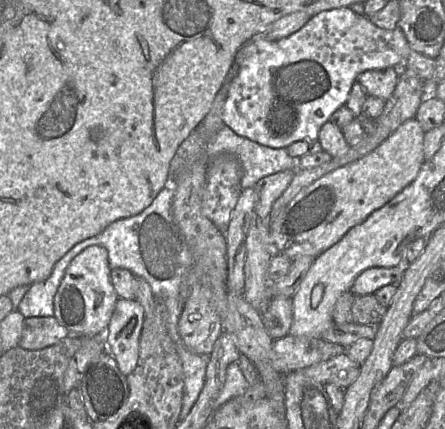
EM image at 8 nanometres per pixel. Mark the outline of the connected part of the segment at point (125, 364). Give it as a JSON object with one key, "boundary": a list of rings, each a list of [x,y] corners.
{"boundary":[[[118,299],[103,340],[125,376],[131,374],[139,358],[143,322],[144,308],[136,299]]]}

